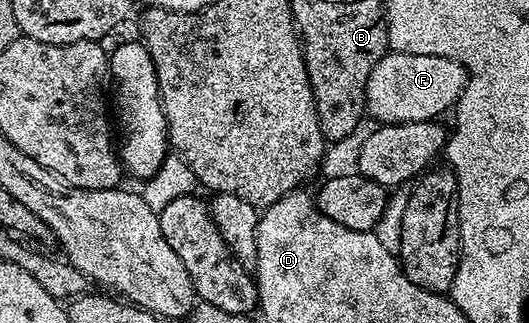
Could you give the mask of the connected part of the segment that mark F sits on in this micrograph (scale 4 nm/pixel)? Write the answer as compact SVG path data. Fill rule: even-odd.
M389 50L370 69L370 81L366 81L364 105L369 116L373 115L377 124L417 123L436 121L453 110L456 102L468 88L468 70L450 57L433 55L411 55Z

